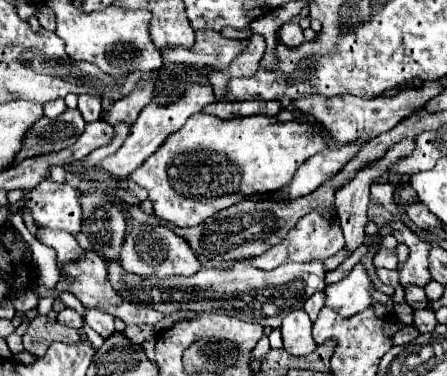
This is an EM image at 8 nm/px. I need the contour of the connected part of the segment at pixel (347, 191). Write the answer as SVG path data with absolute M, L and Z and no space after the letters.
M404 139L404 141L396 143L394 147L390 147L386 151L386 155L380 161L376 161L376 165L360 169L356 173L356 177L348 185L344 185L344 187L340 187L336 191L336 213L338 213L340 225L342 225L342 231L344 231L344 239L346 239L346 247L344 249L348 253L354 253L360 245L364 245L364 227L368 223L368 205L370 205L370 185L374 183L374 179L384 175L392 163L396 163L402 157L406 157L412 149L414 149L414 139Z

